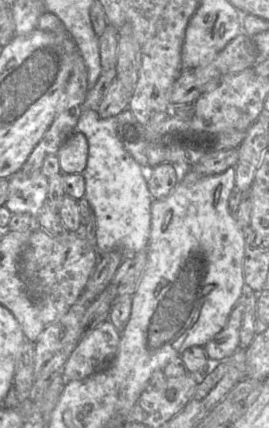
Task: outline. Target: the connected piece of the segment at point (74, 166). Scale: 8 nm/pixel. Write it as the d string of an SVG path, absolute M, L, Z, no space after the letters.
M75 131L61 145L56 156L62 174L82 174L88 159L88 142L85 135Z

